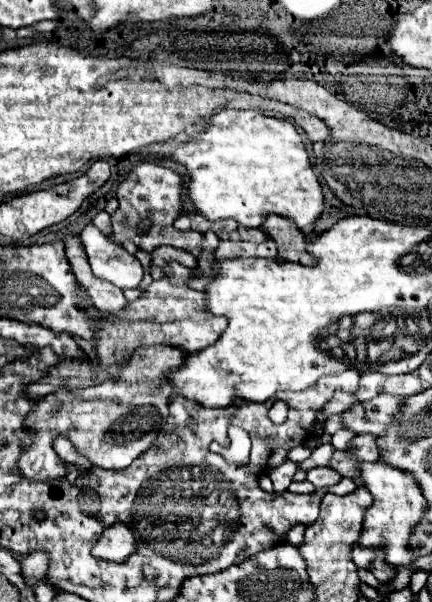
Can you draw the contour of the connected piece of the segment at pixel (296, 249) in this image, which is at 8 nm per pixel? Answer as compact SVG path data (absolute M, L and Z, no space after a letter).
M275 214L265 216L263 222L265 234L275 240L279 248L279 258L289 260L289 262L299 262L299 264L315 264L315 258L307 252L307 238L291 220L283 220Z

